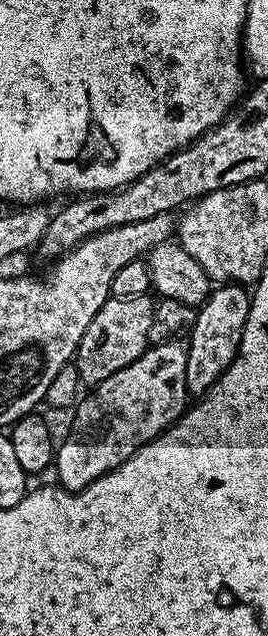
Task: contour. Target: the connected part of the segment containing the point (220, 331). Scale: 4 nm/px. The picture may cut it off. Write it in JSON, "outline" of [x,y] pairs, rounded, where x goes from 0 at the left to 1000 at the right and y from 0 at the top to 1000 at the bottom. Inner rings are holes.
{"outline":[[[821,447],[731,487],[731,502],[694,531],[694,610],[705,621],[757,623],[832,591],[888,560],[903,522],[933,497],[940,470],[896,447]],[[914,456],[914,458],[910,458]]]}

